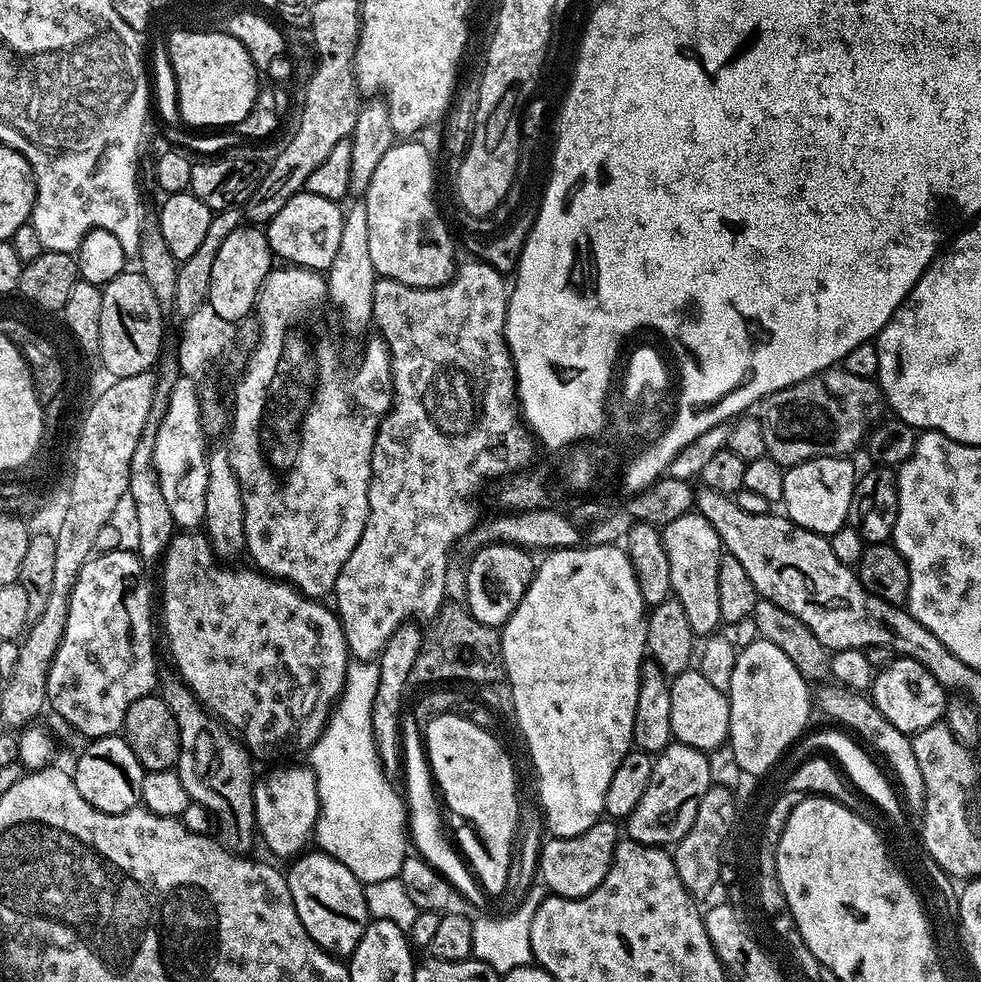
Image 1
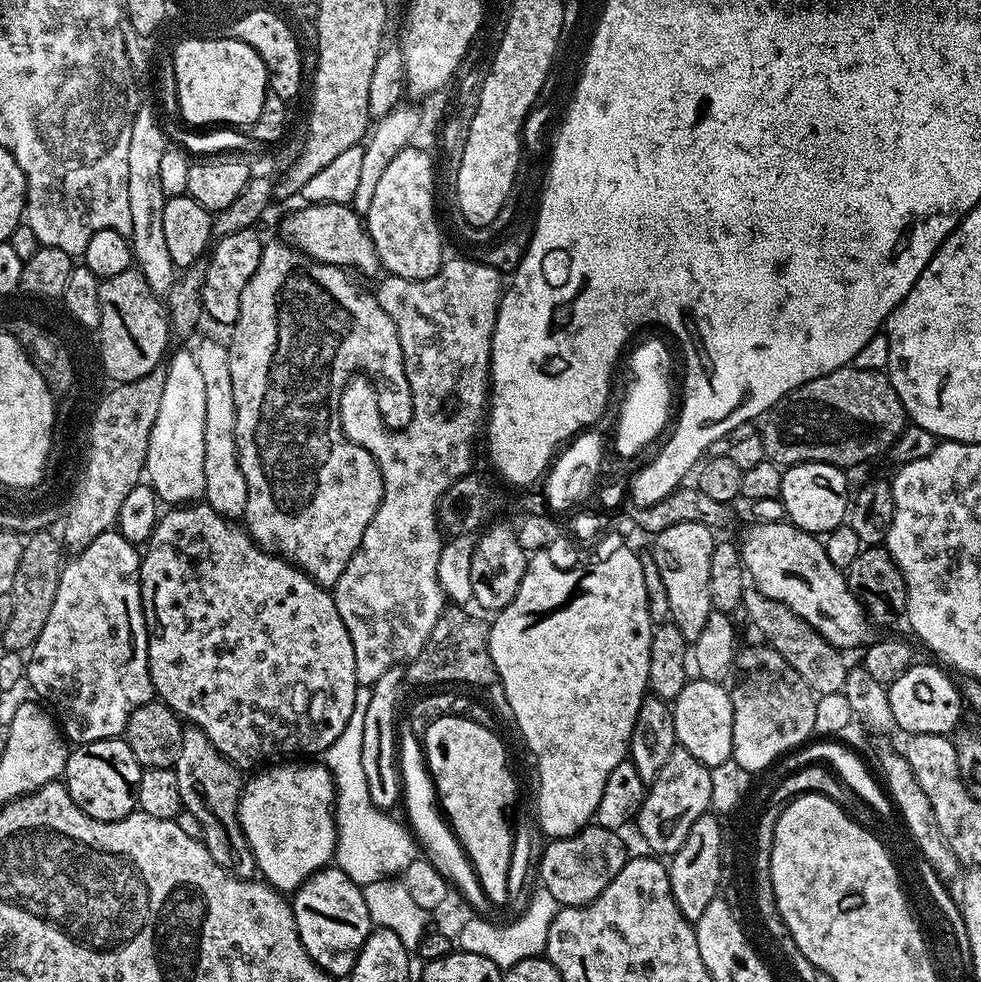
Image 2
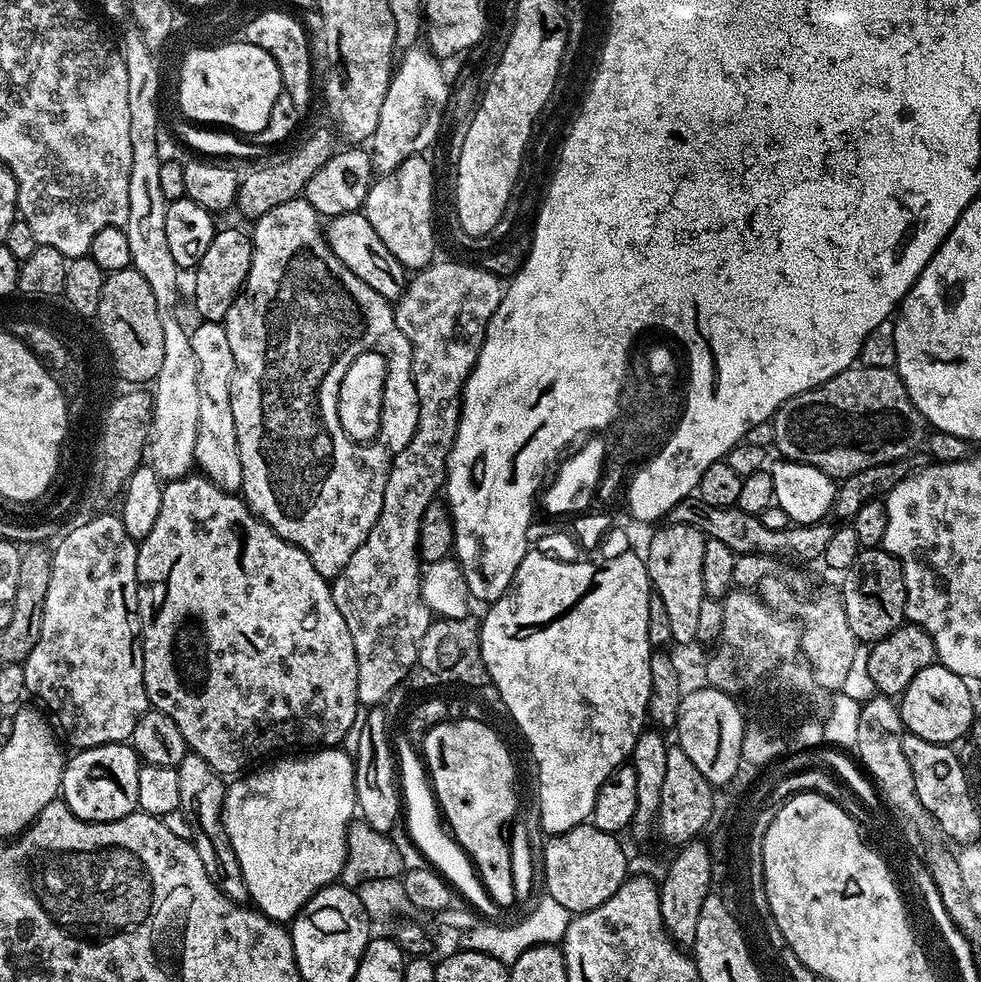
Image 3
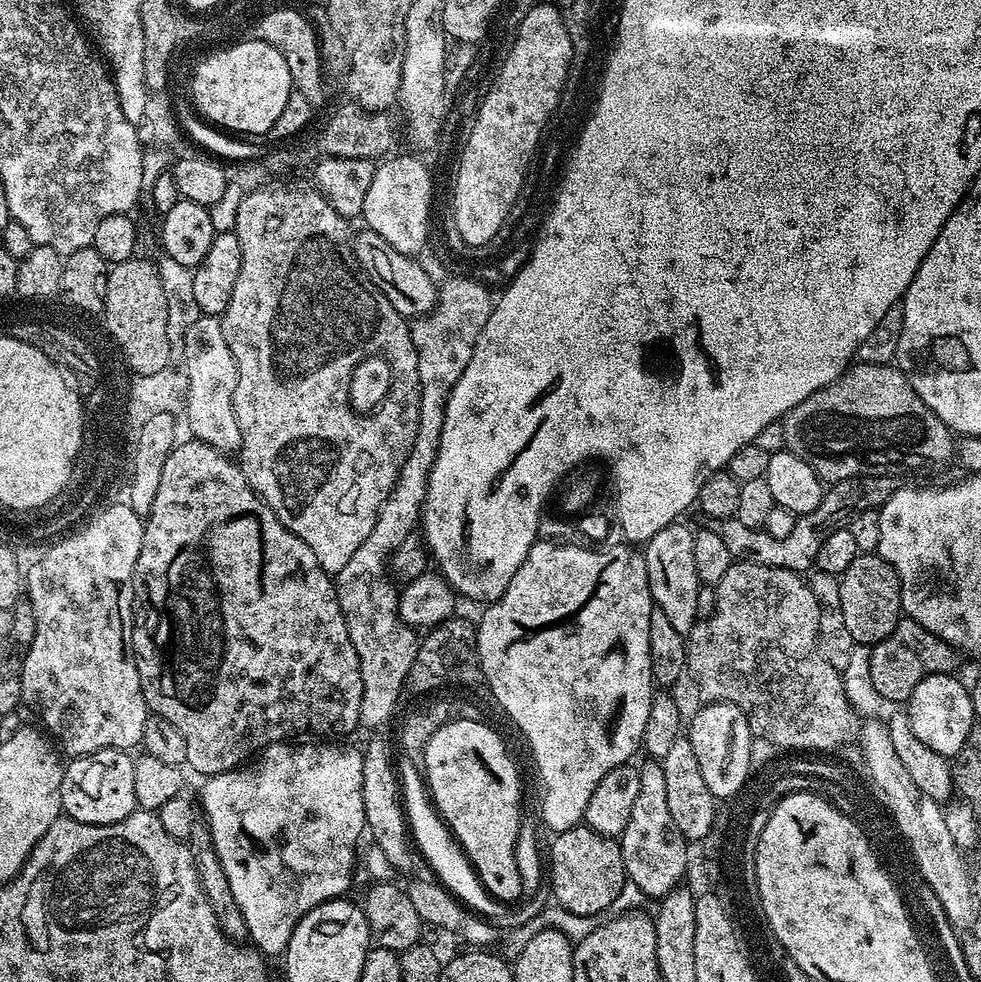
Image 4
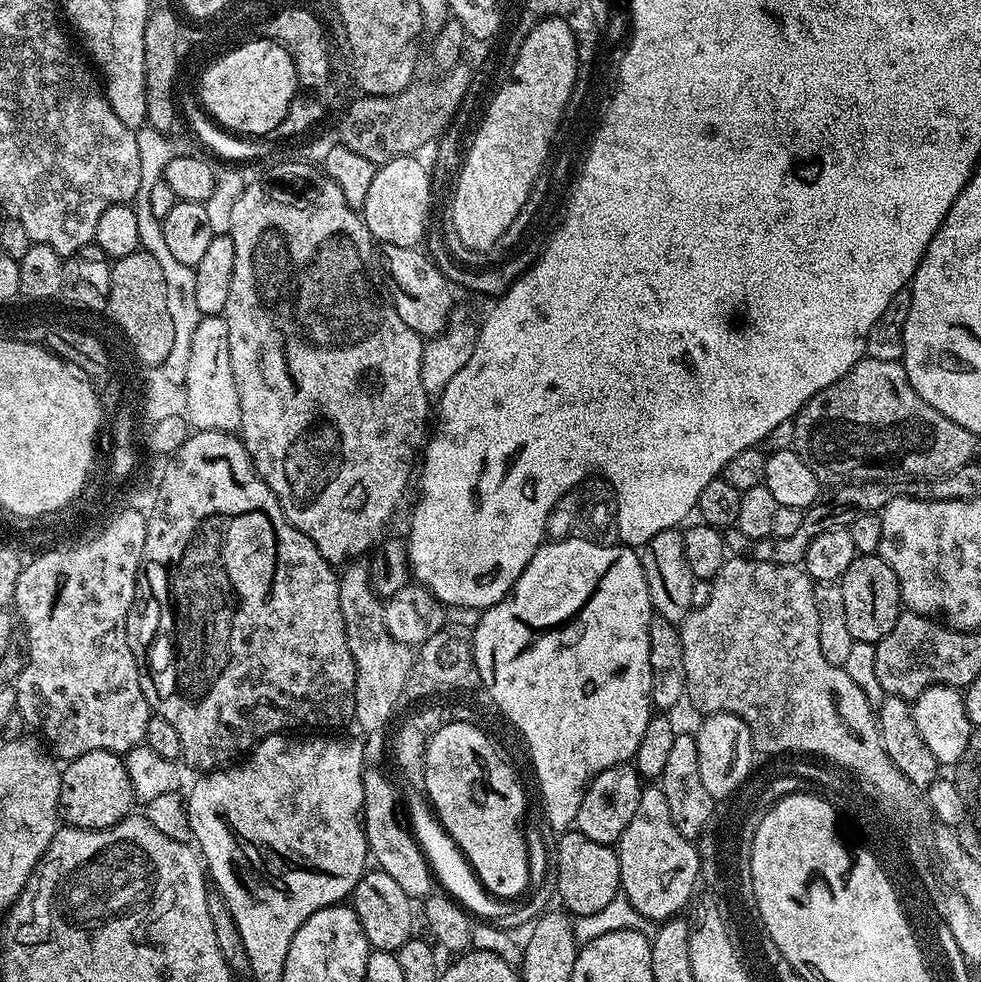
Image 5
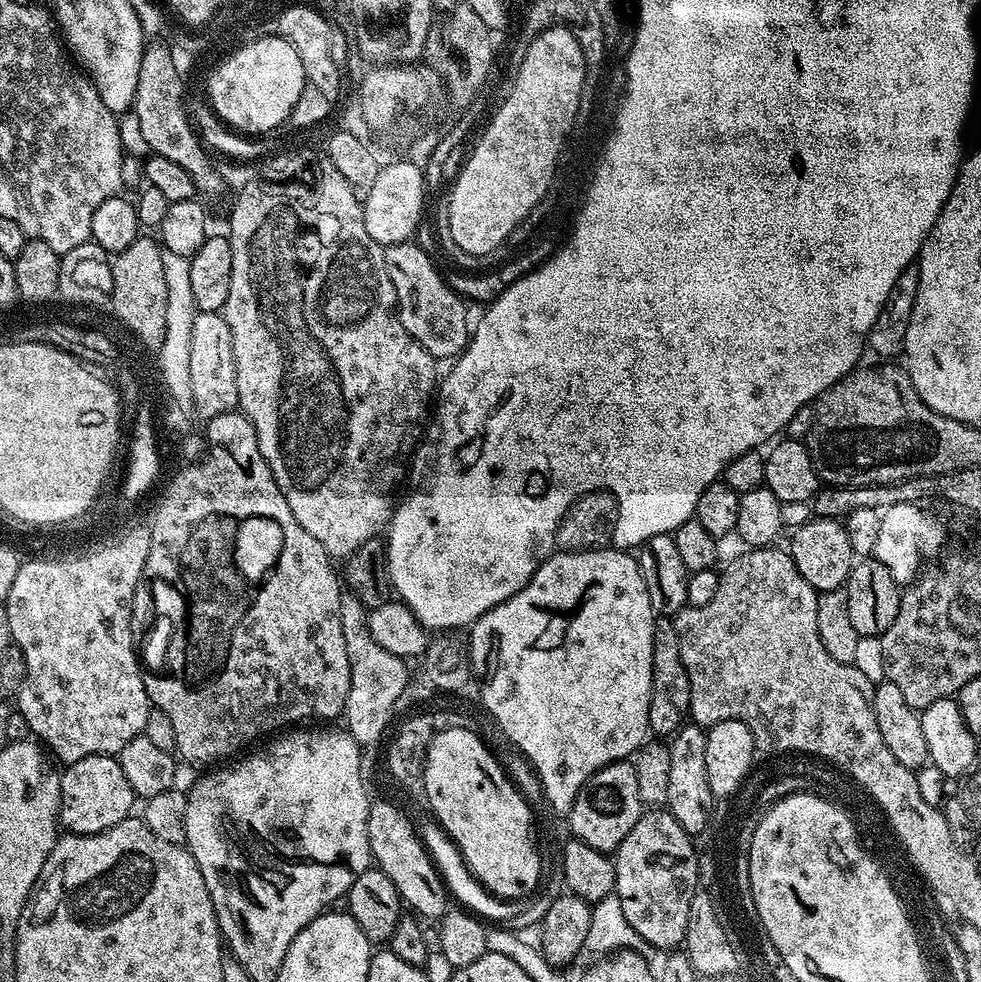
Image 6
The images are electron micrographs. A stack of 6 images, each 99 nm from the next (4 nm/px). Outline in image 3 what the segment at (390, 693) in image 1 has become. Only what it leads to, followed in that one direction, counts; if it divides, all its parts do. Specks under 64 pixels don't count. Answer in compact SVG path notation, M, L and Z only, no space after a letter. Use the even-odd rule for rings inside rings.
M372 706L363 713L362 723L356 736L356 806L363 823L370 825L375 832L391 833L392 827L402 816L401 785L398 783L398 768L394 763L393 741L388 734L389 717L385 709Z

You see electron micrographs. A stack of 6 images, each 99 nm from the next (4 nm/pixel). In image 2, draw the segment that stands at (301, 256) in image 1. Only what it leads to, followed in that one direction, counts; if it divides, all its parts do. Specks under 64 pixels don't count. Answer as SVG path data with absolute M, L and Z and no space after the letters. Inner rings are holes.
M309 204L292 212L284 220L283 239L305 252L312 260L323 264L343 266L345 269L357 268L364 276L372 276L381 271L378 250L370 238L361 213L354 211L347 204Z

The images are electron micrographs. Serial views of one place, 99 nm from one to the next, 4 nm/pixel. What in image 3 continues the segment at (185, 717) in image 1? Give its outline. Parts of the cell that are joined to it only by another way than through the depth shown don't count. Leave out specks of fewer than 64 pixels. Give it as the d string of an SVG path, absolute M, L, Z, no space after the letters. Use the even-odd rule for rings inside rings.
M191 751L182 758L182 762L176 767L176 773L180 790L180 811L192 823L198 858L202 858L202 866L206 866L206 874L210 874L210 882L214 882L214 886L218 886L218 890L229 896L231 900L247 901L246 882L242 878L238 858L234 858L234 850L224 829L225 777L215 772L201 756Z

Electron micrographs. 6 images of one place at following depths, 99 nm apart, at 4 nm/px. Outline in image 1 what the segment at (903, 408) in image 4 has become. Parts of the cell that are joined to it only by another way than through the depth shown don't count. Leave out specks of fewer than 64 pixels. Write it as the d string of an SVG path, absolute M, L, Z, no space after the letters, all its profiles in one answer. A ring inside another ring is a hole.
M833 366L824 372L817 372L802 382L764 397L758 419L762 422L762 434L766 438L766 453L785 466L801 464L819 456L851 457L851 452L859 444L861 447L865 443L870 429L877 423L881 415L880 408L882 409L880 385L875 379L850 374L843 366Z

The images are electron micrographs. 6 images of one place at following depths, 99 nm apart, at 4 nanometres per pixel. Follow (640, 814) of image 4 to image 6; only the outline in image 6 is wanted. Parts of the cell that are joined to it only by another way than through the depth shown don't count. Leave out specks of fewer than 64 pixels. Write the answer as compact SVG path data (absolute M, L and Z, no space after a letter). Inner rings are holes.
M648 810L638 818L638 822L634 822L634 830L630 830L630 834L626 834L626 838L622 838L622 842L616 847L614 853L614 863L616 866L616 890L614 895L619 898L622 906L622 914L626 918L626 922L630 922L630 926L634 926L634 930L640 936L641 941L645 945L653 944L656 948L664 948L663 950L676 950L684 943L684 931L688 929L688 919L690 918L690 898L697 892L696 876L698 872L697 864L698 848L694 843L693 837L686 834L686 830L682 830L682 826L678 826L678 822L674 822L674 818L666 810Z

